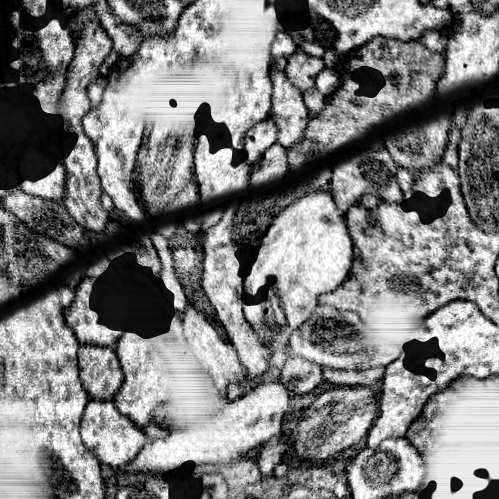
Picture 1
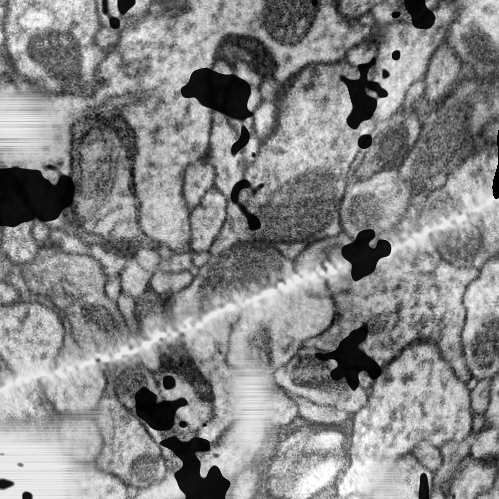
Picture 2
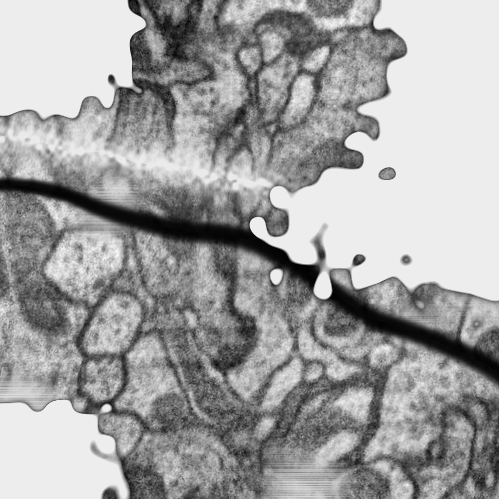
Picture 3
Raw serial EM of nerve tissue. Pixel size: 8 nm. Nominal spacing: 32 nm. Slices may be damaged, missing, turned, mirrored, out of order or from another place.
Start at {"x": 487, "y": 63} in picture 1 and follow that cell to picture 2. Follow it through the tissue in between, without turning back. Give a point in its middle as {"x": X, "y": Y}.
{"x": 404, "y": 52}

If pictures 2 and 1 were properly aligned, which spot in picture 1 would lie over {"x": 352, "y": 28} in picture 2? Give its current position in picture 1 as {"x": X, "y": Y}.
{"x": 424, "y": 8}

